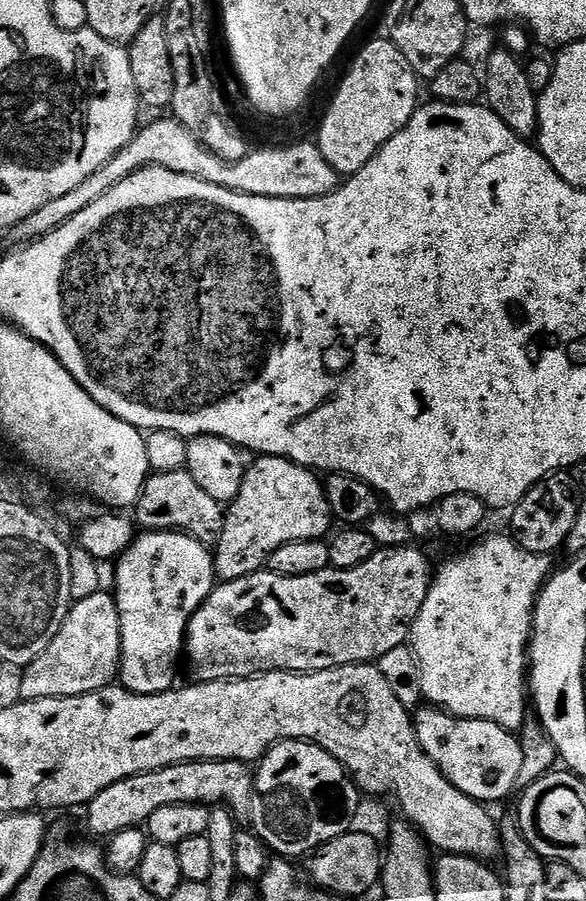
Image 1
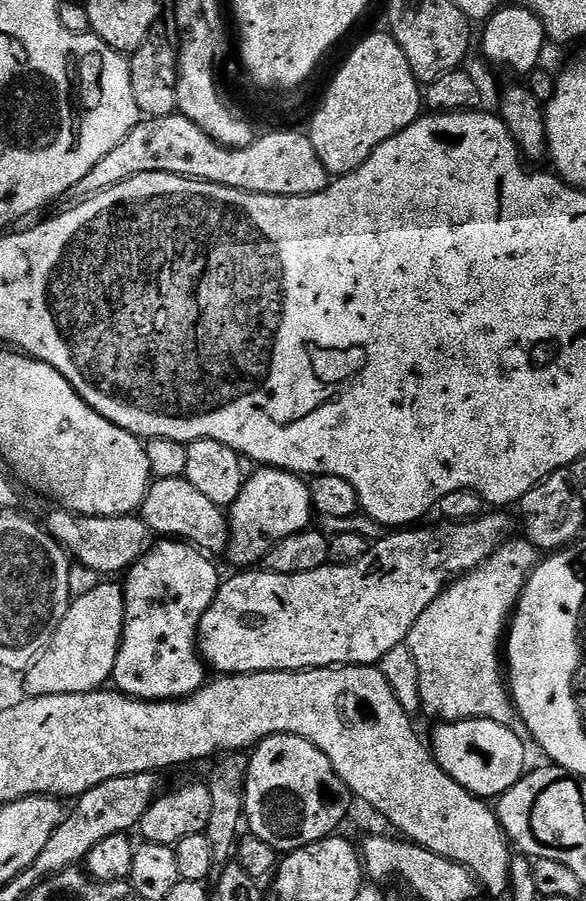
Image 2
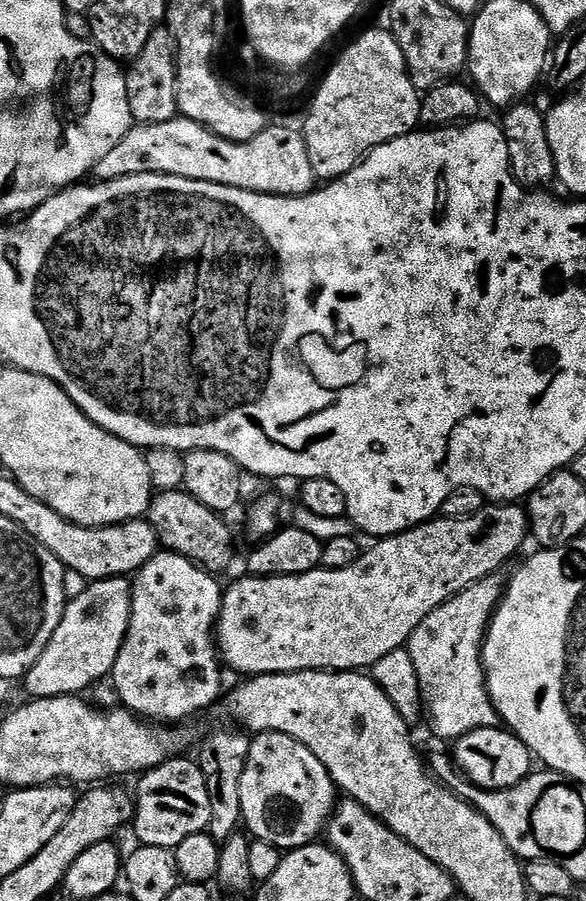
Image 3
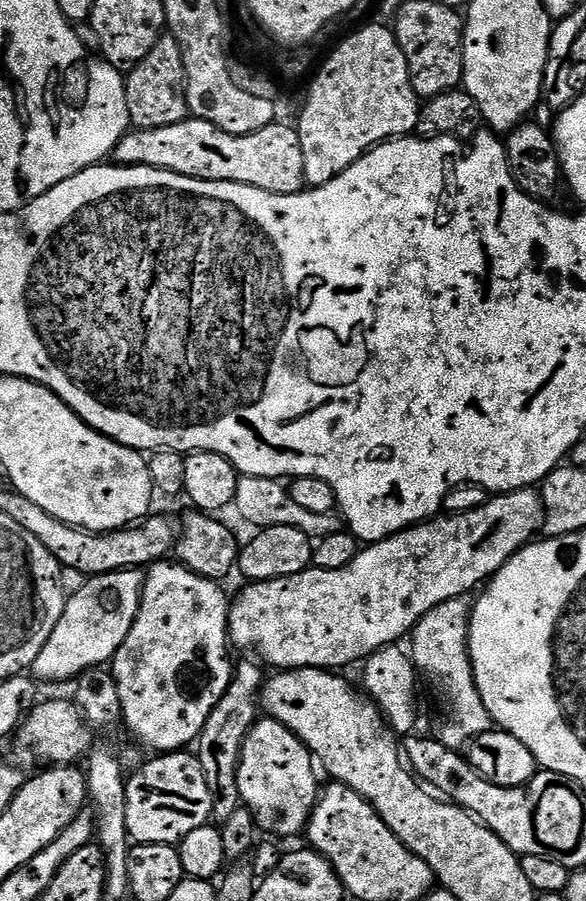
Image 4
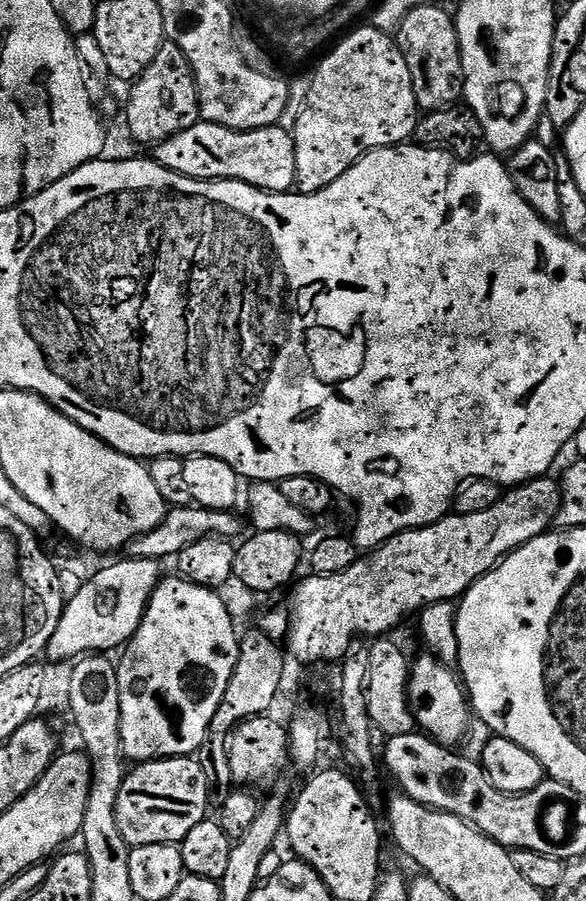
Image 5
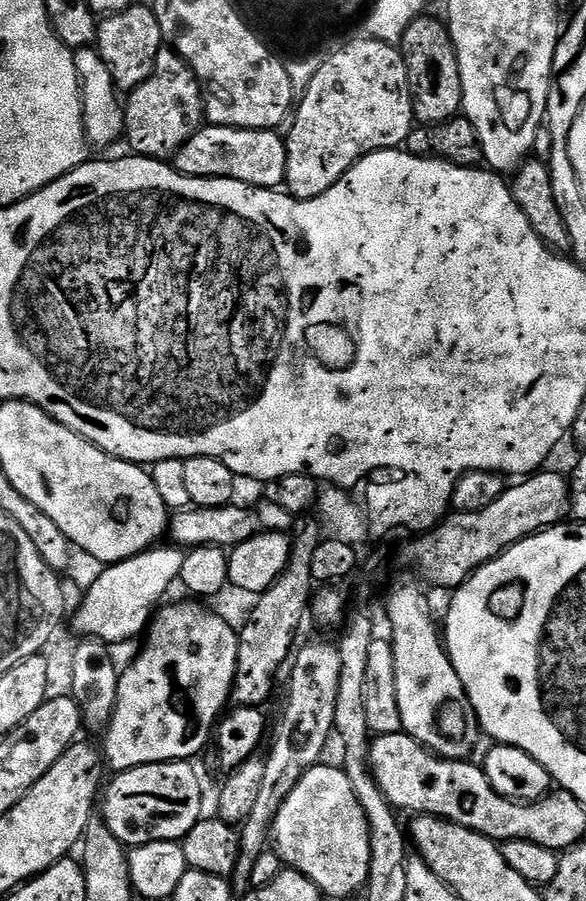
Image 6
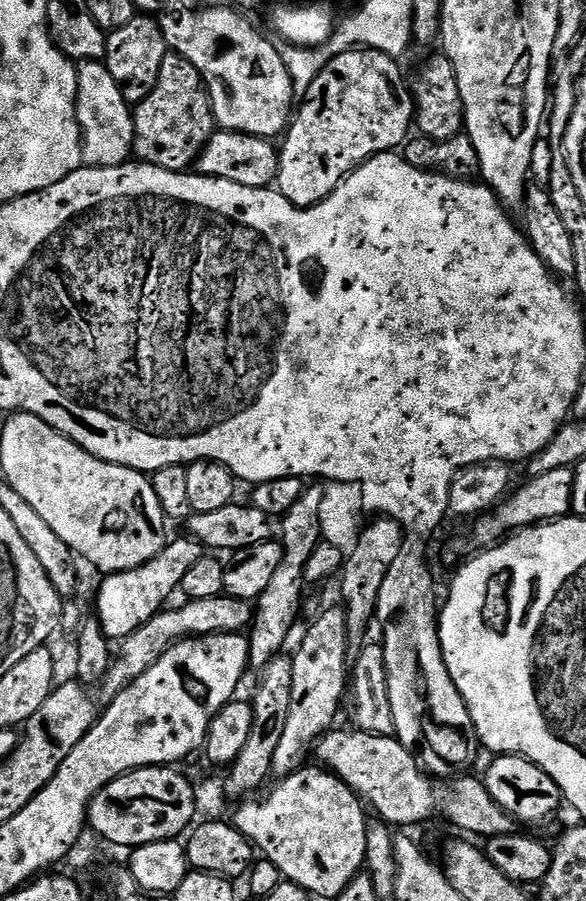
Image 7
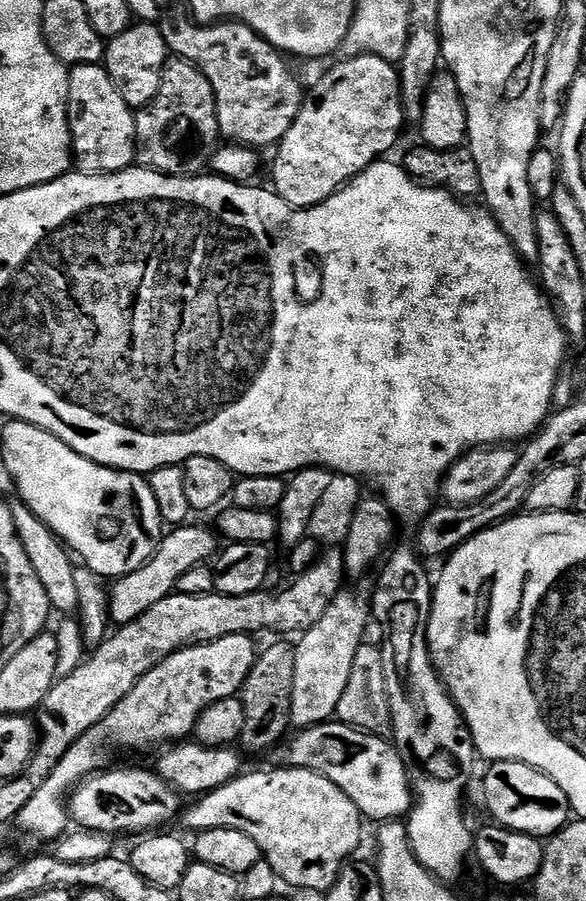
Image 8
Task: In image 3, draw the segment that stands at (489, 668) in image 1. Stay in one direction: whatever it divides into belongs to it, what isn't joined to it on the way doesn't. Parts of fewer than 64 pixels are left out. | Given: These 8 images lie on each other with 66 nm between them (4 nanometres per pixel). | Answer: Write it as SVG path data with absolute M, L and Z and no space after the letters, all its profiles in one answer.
M493 574L474 582L466 590L450 598L438 610L426 614L408 639L406 645L410 658L414 658L414 671L418 674L418 686L422 690L424 703L423 715L428 720L428 728L440 740L455 742L459 736L465 736L470 730L479 728L498 728L502 721L488 693L488 681L484 679L484 637L488 634L488 623L496 613L496 607L503 600L506 591L505 577Z

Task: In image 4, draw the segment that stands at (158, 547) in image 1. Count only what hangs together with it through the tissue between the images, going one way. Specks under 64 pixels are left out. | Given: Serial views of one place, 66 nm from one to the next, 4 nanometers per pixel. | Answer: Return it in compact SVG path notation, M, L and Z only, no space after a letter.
M172 558L159 560L157 564L151 565L144 576L144 589L140 599L140 609L134 618L134 626L130 626L130 634L126 634L126 642L117 650L116 655L110 661L112 677L118 682L118 698L120 699L120 711L123 723L128 723L128 728L148 748L153 748L153 753L167 754L179 752L195 745L199 741L202 730L206 726L206 718L210 718L210 710L218 706L222 694L232 681L234 671L234 660L228 657L230 653L230 637L228 635L228 610L230 607L230 596L223 592L221 585L214 580L207 580L198 574L194 574L186 565Z

